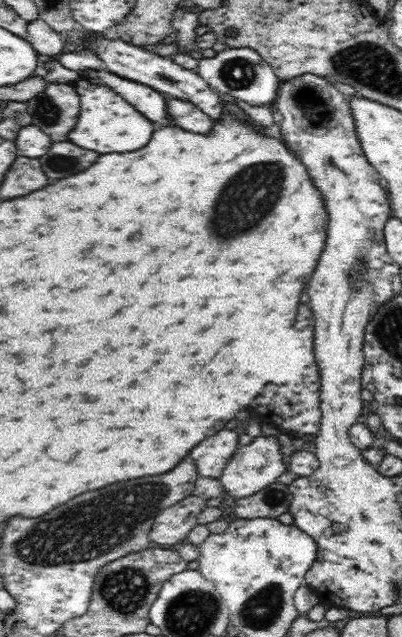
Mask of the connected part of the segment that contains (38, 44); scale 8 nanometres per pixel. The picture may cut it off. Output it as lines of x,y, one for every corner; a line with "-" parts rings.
40,18
29,22
27,31
26,38
38,55
57,58
63,54
62,50
69,32
58,32

